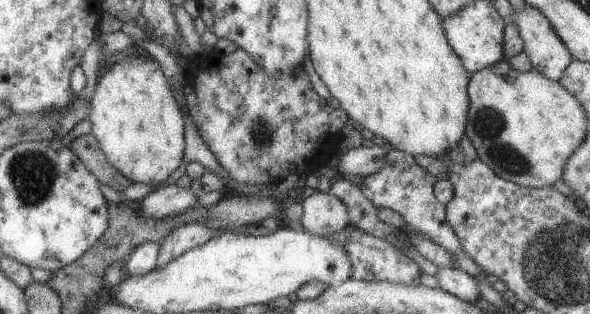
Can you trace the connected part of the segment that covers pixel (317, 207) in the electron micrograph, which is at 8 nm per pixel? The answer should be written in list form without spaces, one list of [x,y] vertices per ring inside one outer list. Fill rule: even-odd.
[[[318,190],[303,202],[304,230],[326,237],[351,224],[346,206],[329,193]]]

